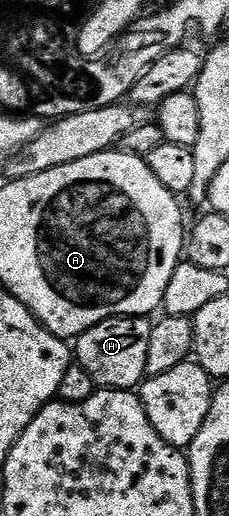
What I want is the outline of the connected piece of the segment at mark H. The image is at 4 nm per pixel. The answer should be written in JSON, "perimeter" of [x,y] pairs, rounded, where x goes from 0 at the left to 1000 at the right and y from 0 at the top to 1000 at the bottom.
{"perimeter":[[[480,614],[336,655],[319,669],[323,698],[406,727],[419,748],[603,756],[642,731],[659,632],[664,624],[633,614]]]}

